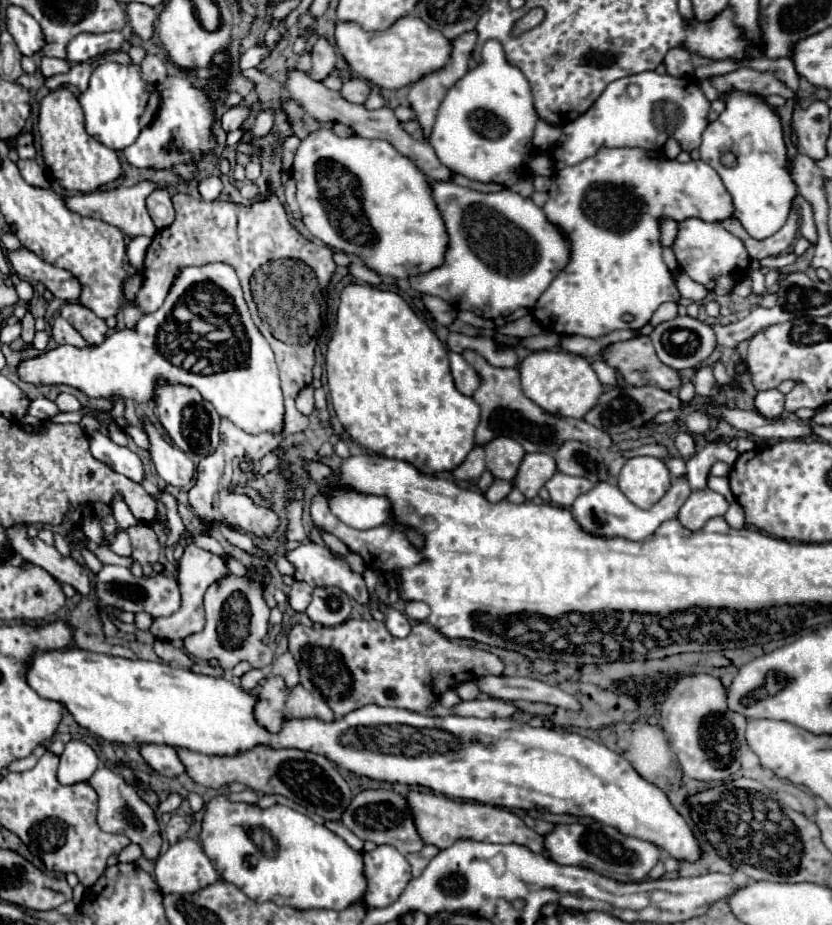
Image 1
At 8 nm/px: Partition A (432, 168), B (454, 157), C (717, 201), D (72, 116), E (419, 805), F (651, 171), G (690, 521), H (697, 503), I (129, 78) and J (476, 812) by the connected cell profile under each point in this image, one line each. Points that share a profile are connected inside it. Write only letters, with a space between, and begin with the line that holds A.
A
B
C F
D
E J
G H
I

